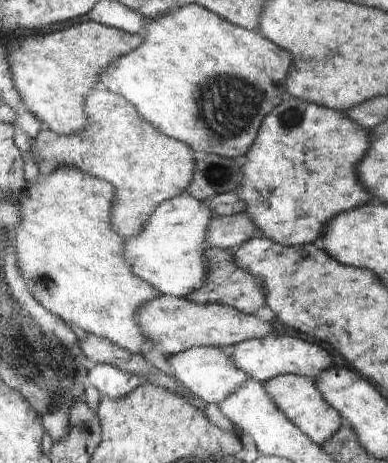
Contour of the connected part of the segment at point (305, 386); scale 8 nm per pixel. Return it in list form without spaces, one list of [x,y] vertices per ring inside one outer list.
[[[282,374],[274,377],[273,380],[264,383],[265,389],[268,391],[270,397],[280,407],[282,413],[286,415],[310,439],[317,445],[322,446],[329,441],[344,424],[341,414],[336,409],[333,409],[328,402],[325,401],[324,395],[318,390],[315,381],[309,378]]]

